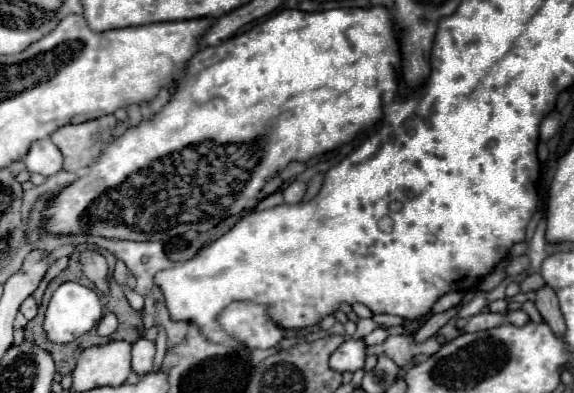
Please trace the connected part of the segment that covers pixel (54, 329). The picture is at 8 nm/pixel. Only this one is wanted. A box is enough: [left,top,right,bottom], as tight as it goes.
[43,282,103,344]

